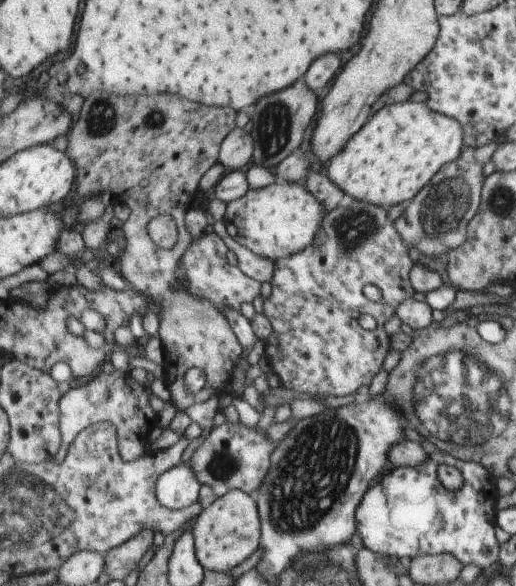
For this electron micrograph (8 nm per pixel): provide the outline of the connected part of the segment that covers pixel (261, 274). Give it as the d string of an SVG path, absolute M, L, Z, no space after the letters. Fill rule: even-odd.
M222 221L213 225L214 233L217 233L228 244L228 247L235 252L239 260L240 269L253 280L266 282L274 279L276 273L276 263L271 259L254 253L245 245L242 245L231 236L228 226Z

